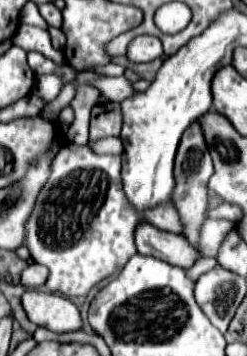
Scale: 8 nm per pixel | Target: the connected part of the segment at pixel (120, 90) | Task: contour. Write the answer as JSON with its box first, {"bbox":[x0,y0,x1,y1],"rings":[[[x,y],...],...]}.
{"bbox":[93,76,135,102],"rings":[[[119,76],[119,78],[101,78],[93,86],[97,86],[101,90],[101,94],[107,96],[109,100],[113,100],[113,102],[123,102],[123,100],[127,100],[127,98],[131,98],[135,94],[133,84],[125,76]]]}

